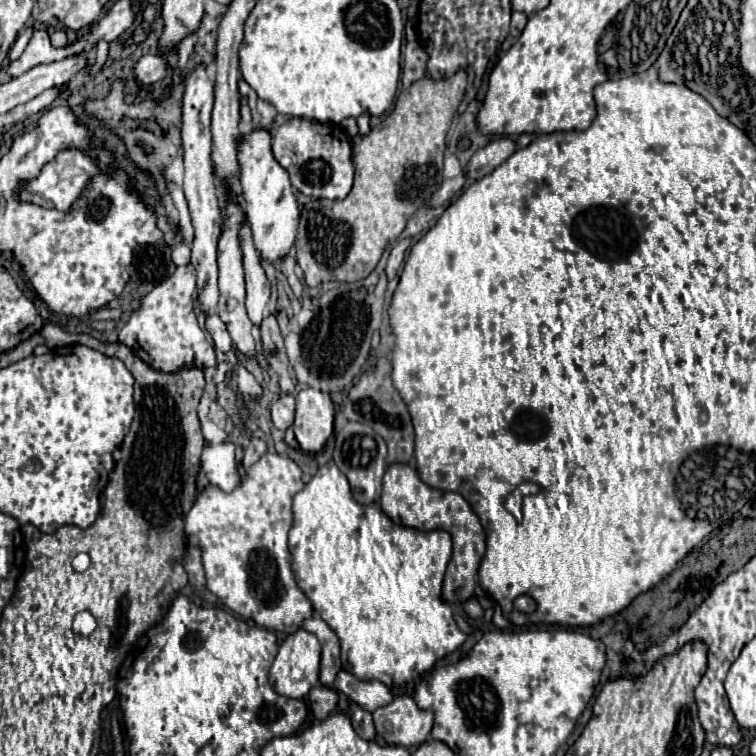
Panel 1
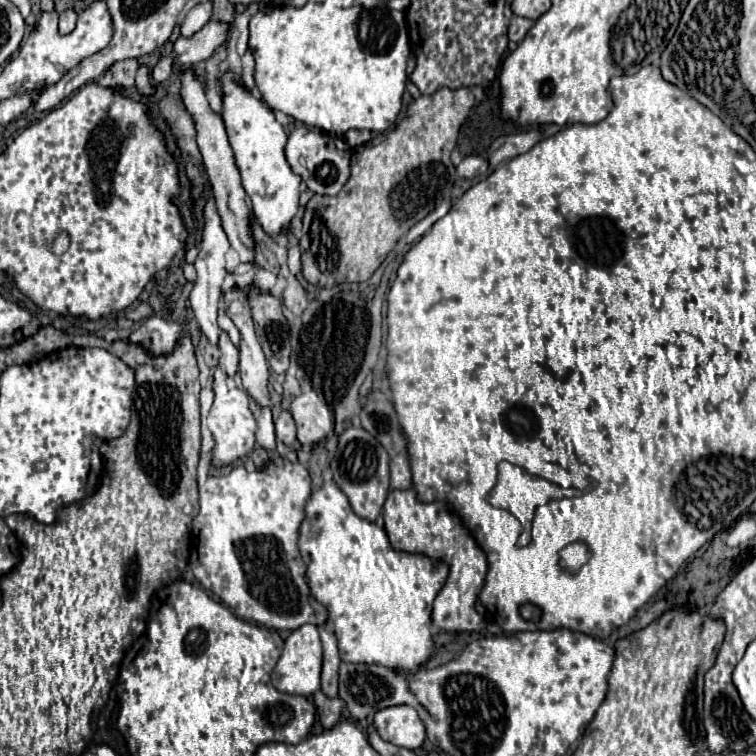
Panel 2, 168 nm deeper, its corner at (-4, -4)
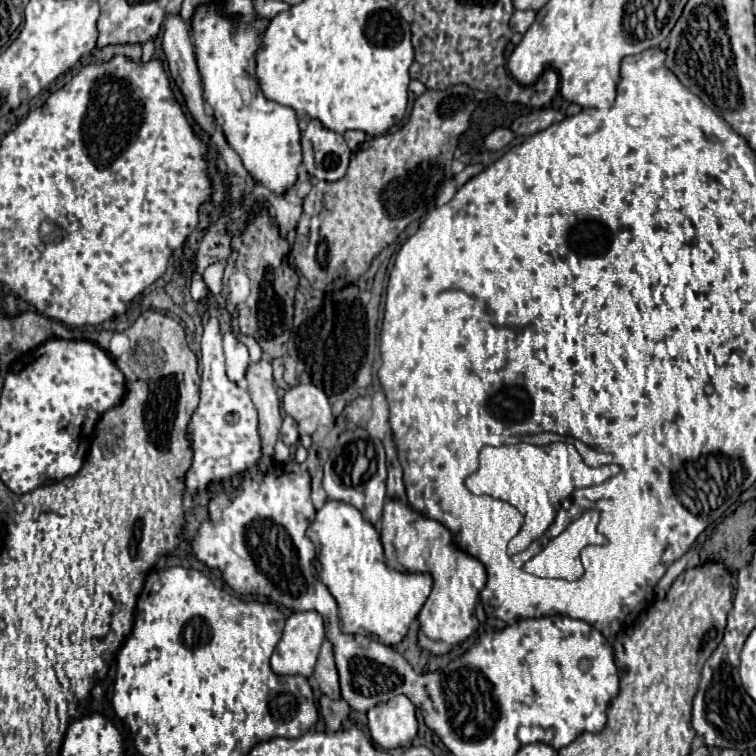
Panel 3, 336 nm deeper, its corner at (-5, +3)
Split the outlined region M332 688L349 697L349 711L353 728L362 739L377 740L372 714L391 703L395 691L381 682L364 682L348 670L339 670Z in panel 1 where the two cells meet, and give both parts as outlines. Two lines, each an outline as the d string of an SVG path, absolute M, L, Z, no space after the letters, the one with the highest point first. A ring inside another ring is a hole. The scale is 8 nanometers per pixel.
M339 670L332 688L343 692L363 710L374 713L379 707L385 707L394 699L395 691L381 682L364 682L356 679L348 670Z
M349 700L350 718L353 728L362 739L377 740L372 713L363 710L353 700Z

